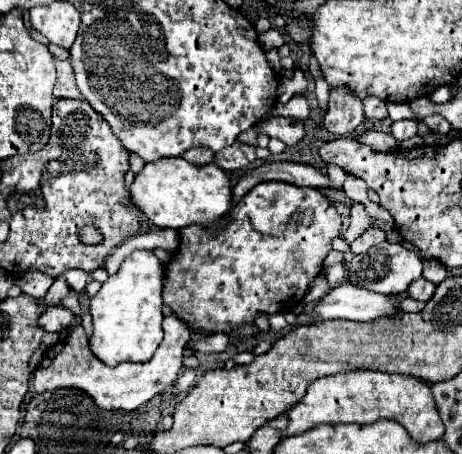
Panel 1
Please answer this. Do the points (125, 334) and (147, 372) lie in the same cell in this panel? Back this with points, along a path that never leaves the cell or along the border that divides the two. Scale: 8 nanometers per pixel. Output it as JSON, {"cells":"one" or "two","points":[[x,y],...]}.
{"cells":"two","points":[[112,366],[122,364],[123,362],[145,363],[152,359],[156,349],[158,349],[162,342]]}

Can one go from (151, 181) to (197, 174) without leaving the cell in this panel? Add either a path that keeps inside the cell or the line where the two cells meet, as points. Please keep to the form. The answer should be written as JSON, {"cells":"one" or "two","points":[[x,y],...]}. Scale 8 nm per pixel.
{"cells":"one","points":[[174,177]]}

